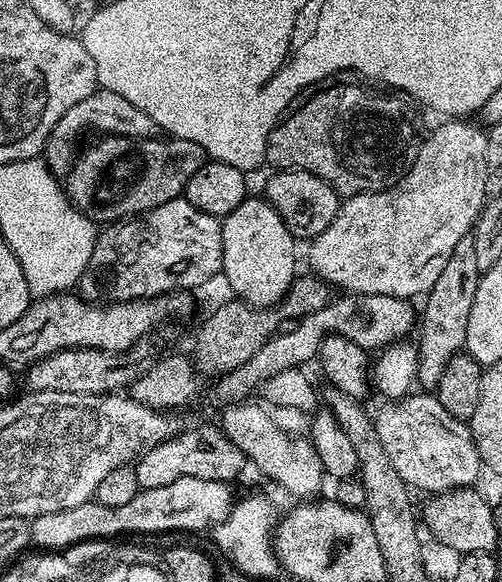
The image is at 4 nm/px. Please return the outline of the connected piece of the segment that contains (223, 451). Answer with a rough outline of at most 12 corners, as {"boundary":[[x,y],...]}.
{"boundary":[[222,428],[180,431],[134,462],[140,490],[177,477],[234,482],[243,452]]}

